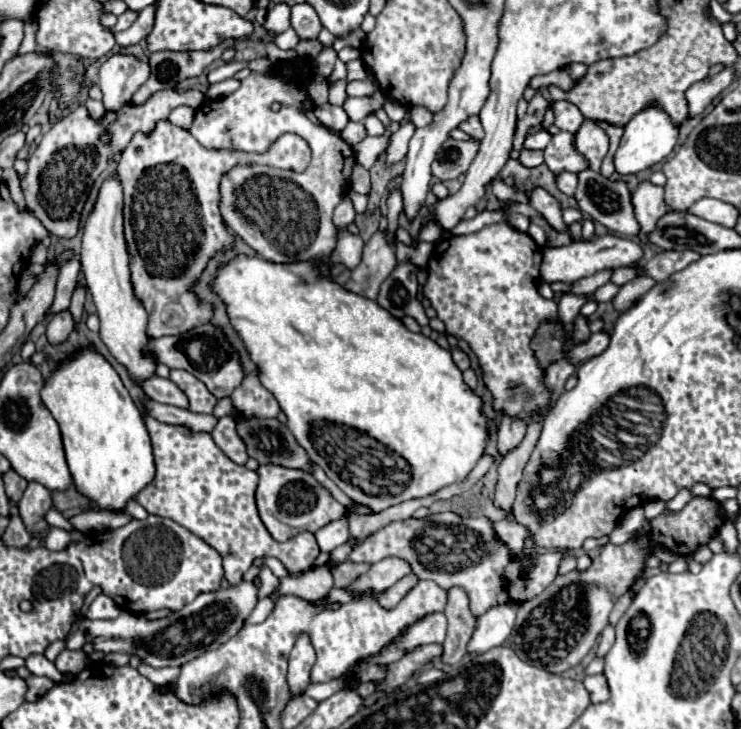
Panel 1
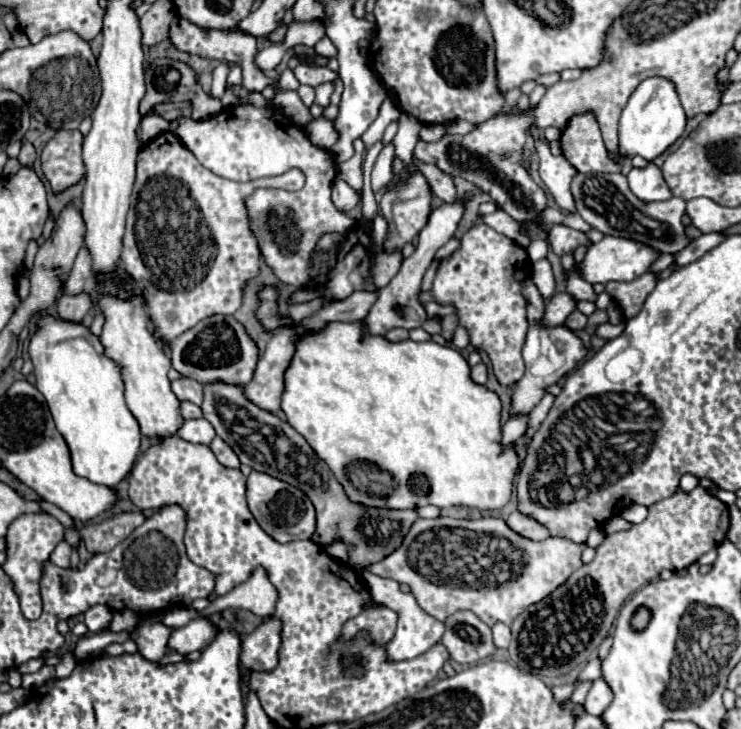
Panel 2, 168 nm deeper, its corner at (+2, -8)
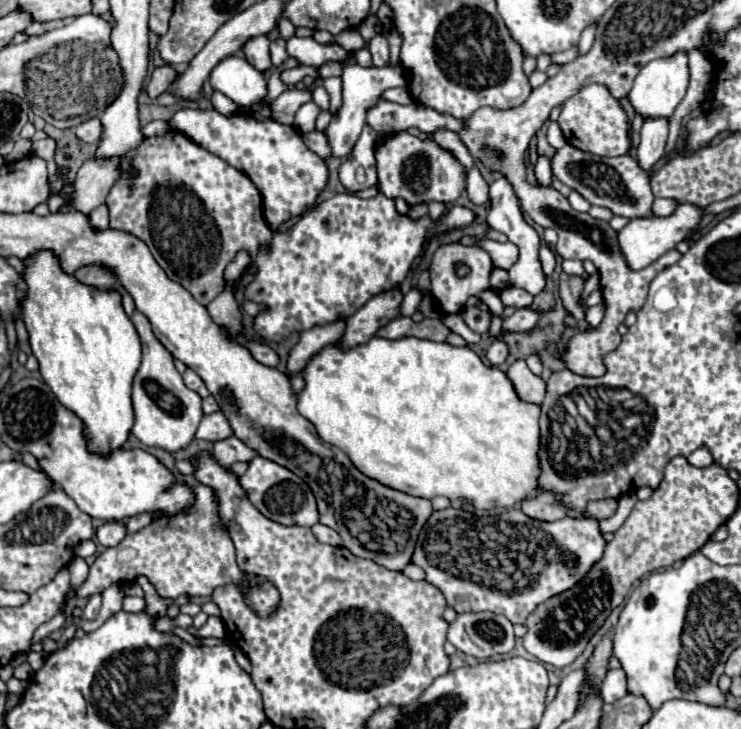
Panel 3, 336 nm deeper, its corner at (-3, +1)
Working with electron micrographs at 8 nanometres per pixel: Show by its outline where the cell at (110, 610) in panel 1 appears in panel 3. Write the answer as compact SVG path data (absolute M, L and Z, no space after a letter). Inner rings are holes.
M92 595L90 599L88 599L88 603L86 603L86 607L84 607L84 619L94 619L96 615L98 615L98 611L100 611L100 605L102 605L102 597L100 595Z

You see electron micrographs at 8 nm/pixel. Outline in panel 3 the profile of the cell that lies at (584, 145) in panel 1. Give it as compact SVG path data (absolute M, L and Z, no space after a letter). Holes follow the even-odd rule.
M588 85L574 97L570 97L562 105L558 123L566 141L586 153L594 153L600 157L620 157L626 155L630 149L626 113L620 103L610 95L610 91L602 85Z

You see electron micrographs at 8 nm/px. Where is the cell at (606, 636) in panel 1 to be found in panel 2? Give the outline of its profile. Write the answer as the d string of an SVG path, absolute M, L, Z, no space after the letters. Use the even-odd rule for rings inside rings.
M595 658L591 660L577 676L577 682L583 682L583 680L597 680L601 676L601 662Z

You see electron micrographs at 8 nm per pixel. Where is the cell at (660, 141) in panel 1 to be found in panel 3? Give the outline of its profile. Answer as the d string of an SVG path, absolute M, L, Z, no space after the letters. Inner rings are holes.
M676 53L666 59L650 61L638 73L628 99L640 117L644 117L644 119L646 117L666 117L670 121L678 103L686 95L686 87L688 87L688 57L684 53Z

